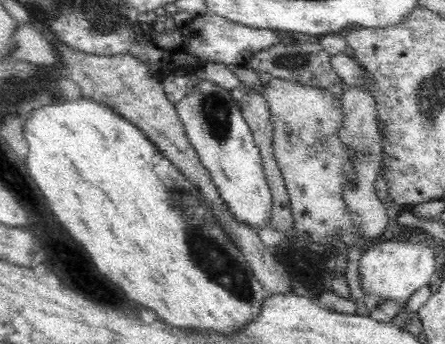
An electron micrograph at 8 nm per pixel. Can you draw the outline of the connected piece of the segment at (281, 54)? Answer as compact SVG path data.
M276 44L272 48L266 48L261 52L256 52L249 58L249 63L259 75L266 74L268 77L290 79L302 85L312 85L312 87L322 87L332 91L337 98L341 98L344 92L344 82L340 76L332 69L330 64L331 55L320 44L297 44L284 45Z

